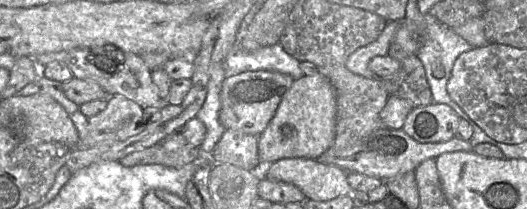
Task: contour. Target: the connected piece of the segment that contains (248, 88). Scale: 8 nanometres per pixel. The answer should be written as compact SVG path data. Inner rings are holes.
M257 70L226 77L220 93L219 119L225 129L239 130L259 136L267 127L276 109L294 79L284 73Z

